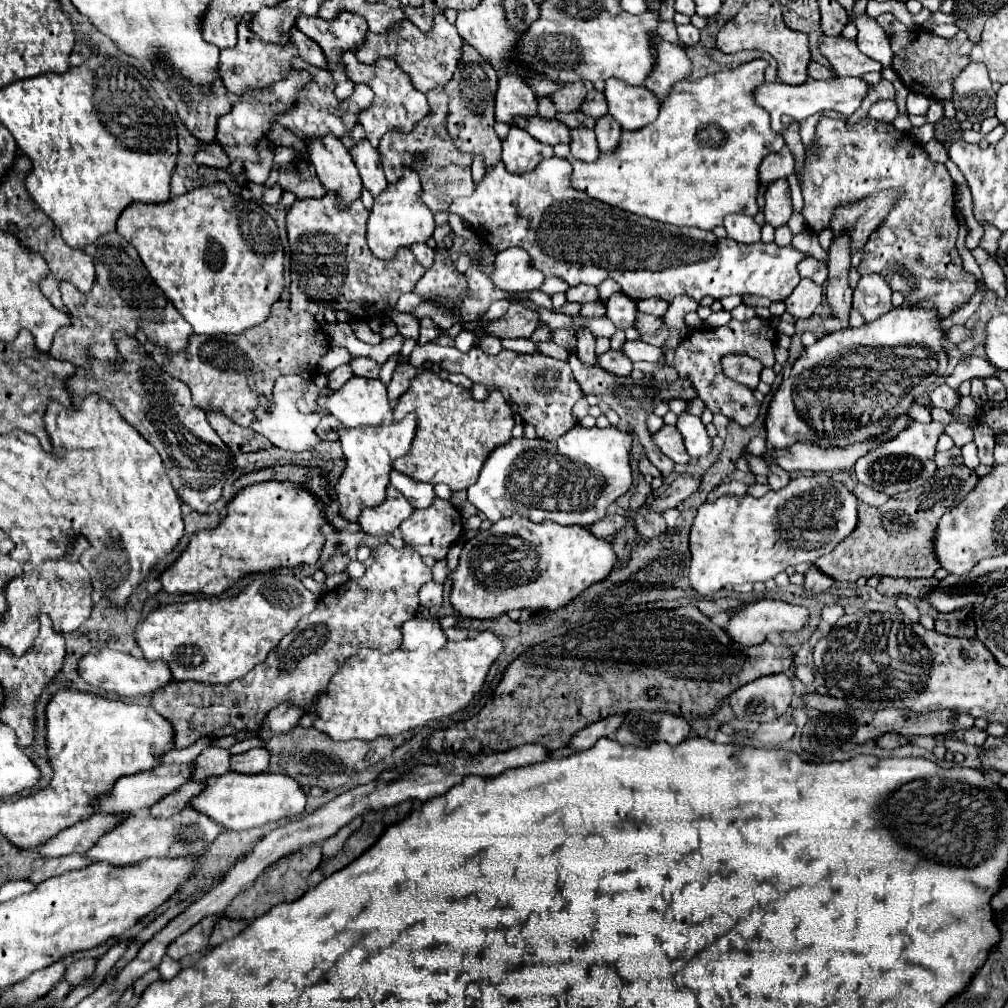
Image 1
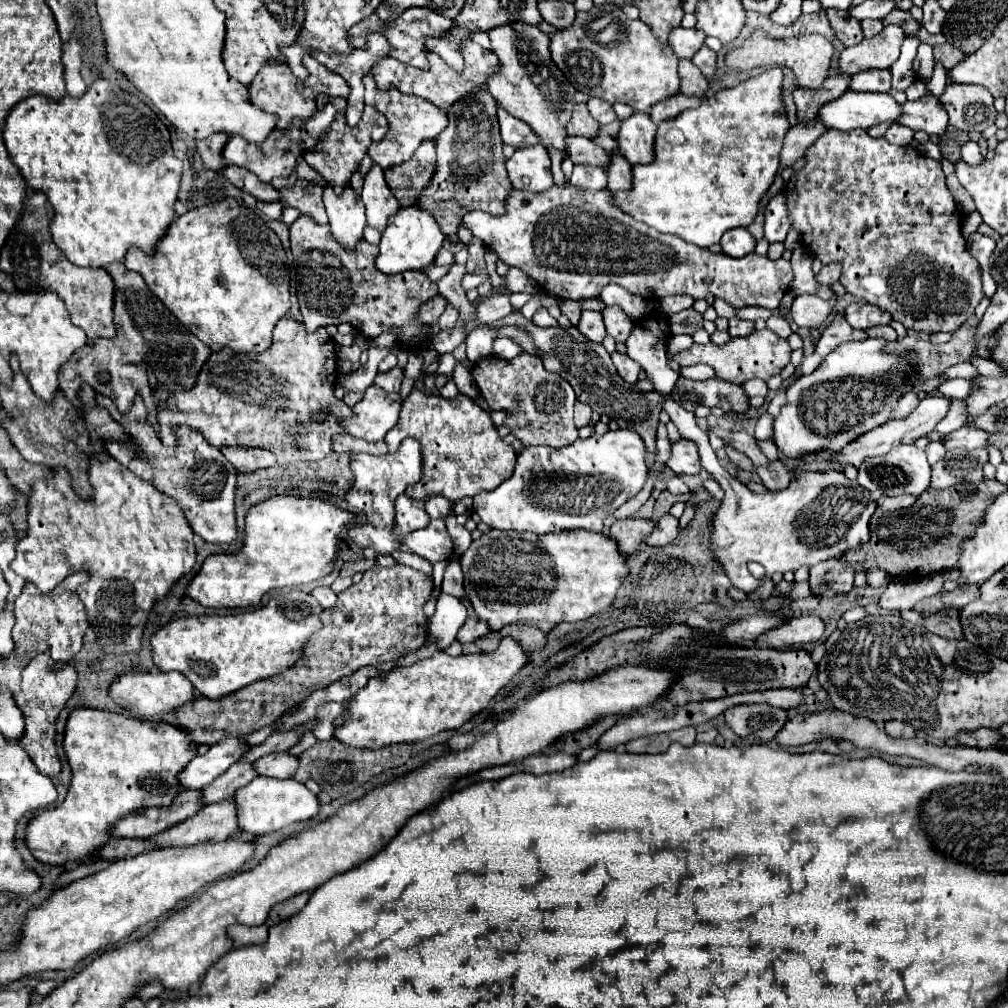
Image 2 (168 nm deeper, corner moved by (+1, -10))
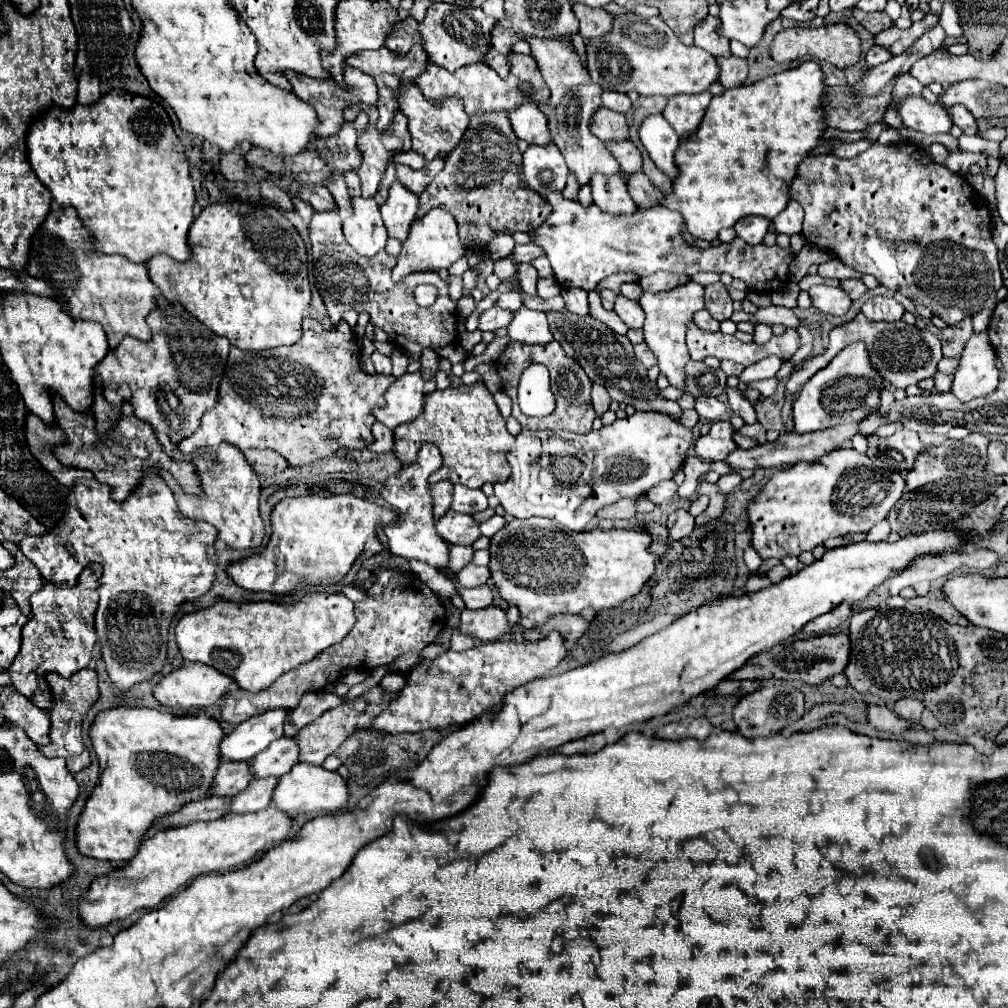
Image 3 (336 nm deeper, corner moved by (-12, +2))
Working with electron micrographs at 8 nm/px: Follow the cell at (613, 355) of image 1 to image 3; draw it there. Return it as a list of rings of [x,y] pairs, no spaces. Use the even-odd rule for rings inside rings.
[[[642,342],[642,344],[636,344],[636,346],[634,346],[634,354],[638,356],[638,360],[642,362],[642,366],[644,366],[646,370],[658,364],[658,360],[656,360],[654,352],[650,352],[650,348],[648,348],[648,346],[644,344],[644,342]]]

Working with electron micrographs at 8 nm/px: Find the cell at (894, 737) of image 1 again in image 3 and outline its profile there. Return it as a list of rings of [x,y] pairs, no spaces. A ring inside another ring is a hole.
[[[902,698],[894,704],[894,712],[908,722],[918,722],[922,716],[922,710],[924,710],[924,704],[914,698]]]

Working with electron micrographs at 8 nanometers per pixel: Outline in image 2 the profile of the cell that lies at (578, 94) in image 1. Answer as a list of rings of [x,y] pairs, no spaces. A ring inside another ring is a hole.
[[[575,104],[573,108],[573,116],[569,120],[569,124],[565,126],[569,136],[585,136],[585,138],[593,138],[597,134],[599,124],[591,118],[589,110],[585,104]]]

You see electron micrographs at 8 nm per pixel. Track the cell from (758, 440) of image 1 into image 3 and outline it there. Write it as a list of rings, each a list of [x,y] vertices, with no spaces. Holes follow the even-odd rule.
[[[858,314],[852,322],[846,322],[838,328],[834,328],[830,332],[830,338],[832,338],[832,342],[830,342],[830,346],[826,348],[824,354],[820,354],[816,358],[810,358],[810,360],[804,360],[796,368],[796,372],[790,376],[786,386],[792,394],[796,394],[806,380],[810,380],[818,370],[826,368],[836,354],[840,354],[846,346],[850,346],[854,342],[864,342],[866,344],[872,368],[878,370],[878,374],[882,376],[886,386],[894,386],[894,388],[906,388],[910,384],[918,384],[924,378],[932,378],[936,374],[936,364],[942,358],[940,340],[932,332],[910,326],[904,320],[892,322],[892,324],[890,322],[870,322],[870,320],[866,320],[866,316]]]

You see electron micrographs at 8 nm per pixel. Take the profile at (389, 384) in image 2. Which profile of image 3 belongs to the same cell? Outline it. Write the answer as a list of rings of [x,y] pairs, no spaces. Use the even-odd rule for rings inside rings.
[[[426,350],[426,352],[422,352],[422,376],[424,376],[424,380],[430,380],[430,378],[434,378],[434,374],[440,370],[440,354],[436,352],[436,350]]]

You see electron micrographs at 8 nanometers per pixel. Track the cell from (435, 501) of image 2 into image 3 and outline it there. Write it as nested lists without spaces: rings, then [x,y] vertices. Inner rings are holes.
[[[462,484],[454,486],[454,502],[452,502],[452,510],[458,512],[482,512],[488,508],[488,498],[484,496],[482,490],[470,490],[470,488],[462,488]]]

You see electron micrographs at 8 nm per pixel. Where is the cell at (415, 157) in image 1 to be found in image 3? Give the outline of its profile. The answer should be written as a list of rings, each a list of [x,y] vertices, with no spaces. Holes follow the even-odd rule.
[[[442,158],[438,160],[432,160],[426,168],[422,170],[412,170],[412,168],[406,168],[402,164],[396,164],[396,176],[398,176],[398,182],[408,188],[410,192],[414,192],[416,196],[420,196],[424,192],[424,188],[432,182],[432,178],[442,170]]]

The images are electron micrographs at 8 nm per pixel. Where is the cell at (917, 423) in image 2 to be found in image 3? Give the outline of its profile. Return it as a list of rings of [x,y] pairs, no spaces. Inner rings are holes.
[[[980,332],[966,342],[950,392],[962,402],[970,402],[994,392],[998,388],[998,376],[996,352],[986,332]]]

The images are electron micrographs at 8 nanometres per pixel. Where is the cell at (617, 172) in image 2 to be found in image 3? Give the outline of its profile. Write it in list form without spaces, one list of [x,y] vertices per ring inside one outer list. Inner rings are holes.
[[[644,172],[628,178],[628,192],[640,208],[656,206],[662,202],[662,192],[648,180],[648,176]]]

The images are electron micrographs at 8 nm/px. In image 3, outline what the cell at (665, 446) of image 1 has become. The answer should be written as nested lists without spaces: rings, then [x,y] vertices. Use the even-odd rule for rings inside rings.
[[[718,420],[712,424],[706,436],[696,440],[696,454],[704,460],[726,460],[726,456],[736,450],[734,426],[728,420]]]

